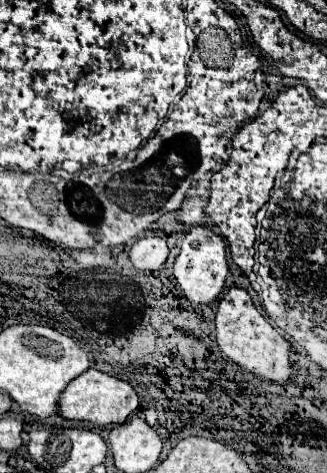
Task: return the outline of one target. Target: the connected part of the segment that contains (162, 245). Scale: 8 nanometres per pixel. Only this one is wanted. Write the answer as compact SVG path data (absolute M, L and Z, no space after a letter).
M155 235L137 239L129 251L129 259L139 271L159 271L165 265L167 257L169 257L169 247L165 237L155 237Z

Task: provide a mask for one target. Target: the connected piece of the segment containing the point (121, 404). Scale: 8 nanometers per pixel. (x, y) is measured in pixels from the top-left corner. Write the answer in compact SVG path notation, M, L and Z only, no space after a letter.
M87 369L77 379L73 379L67 385L67 389L61 393L61 401L59 401L59 409L61 409L63 417L77 419L77 421L89 421L99 427L119 425L119 423L127 421L127 417L131 413L135 413L139 409L139 405L141 405L141 399L129 383L125 383L117 377L111 377L103 371L97 371L97 369Z

